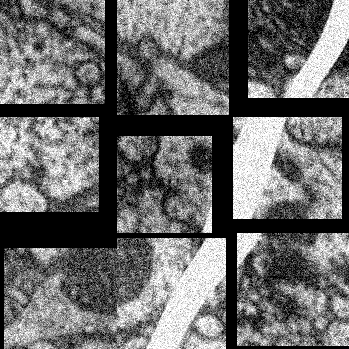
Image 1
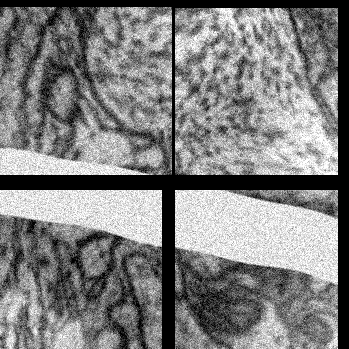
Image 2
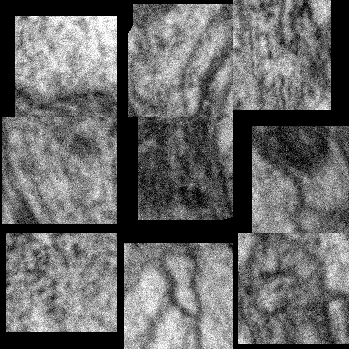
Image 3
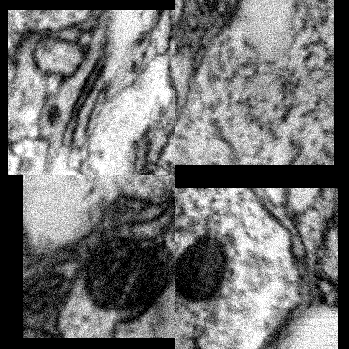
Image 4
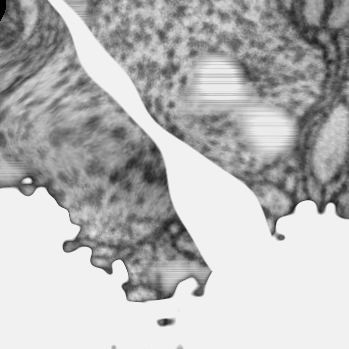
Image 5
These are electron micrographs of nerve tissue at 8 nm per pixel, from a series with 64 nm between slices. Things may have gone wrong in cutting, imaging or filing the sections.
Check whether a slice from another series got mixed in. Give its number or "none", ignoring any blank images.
1

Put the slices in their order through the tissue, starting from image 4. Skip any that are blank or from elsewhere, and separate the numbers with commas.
4, 5, 3, 2

